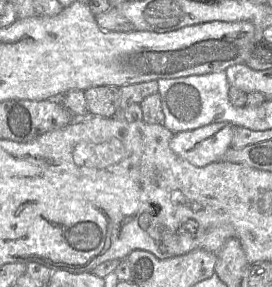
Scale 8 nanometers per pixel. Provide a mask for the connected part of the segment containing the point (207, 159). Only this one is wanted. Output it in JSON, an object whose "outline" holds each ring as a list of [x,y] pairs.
{"outline":[[[217,122],[174,133],[169,147],[177,156],[192,165],[204,167],[219,161],[231,147],[233,127],[225,122]]]}

